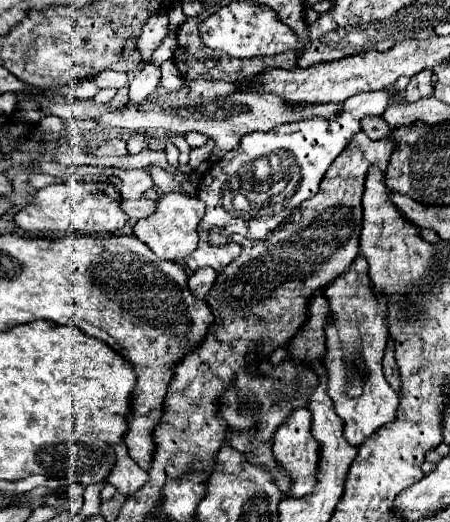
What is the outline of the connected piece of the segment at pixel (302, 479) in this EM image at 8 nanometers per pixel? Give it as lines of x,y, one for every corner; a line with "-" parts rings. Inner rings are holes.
299,407
291,413
291,417
277,429
273,437
273,453
277,463
291,475
291,497
303,497
317,485
319,471
319,443
311,435
311,411
307,407

